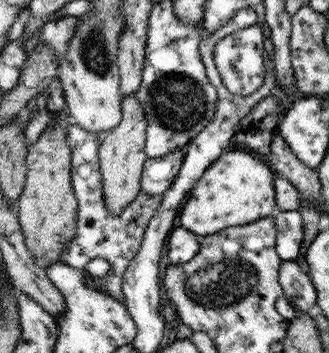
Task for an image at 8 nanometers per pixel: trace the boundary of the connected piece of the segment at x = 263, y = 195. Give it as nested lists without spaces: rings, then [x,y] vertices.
[[[246,151],[222,153],[216,162],[209,165],[209,173],[197,181],[193,193],[181,208],[181,227],[204,237],[235,225],[253,223],[269,217],[276,211],[273,169],[267,161]]]

